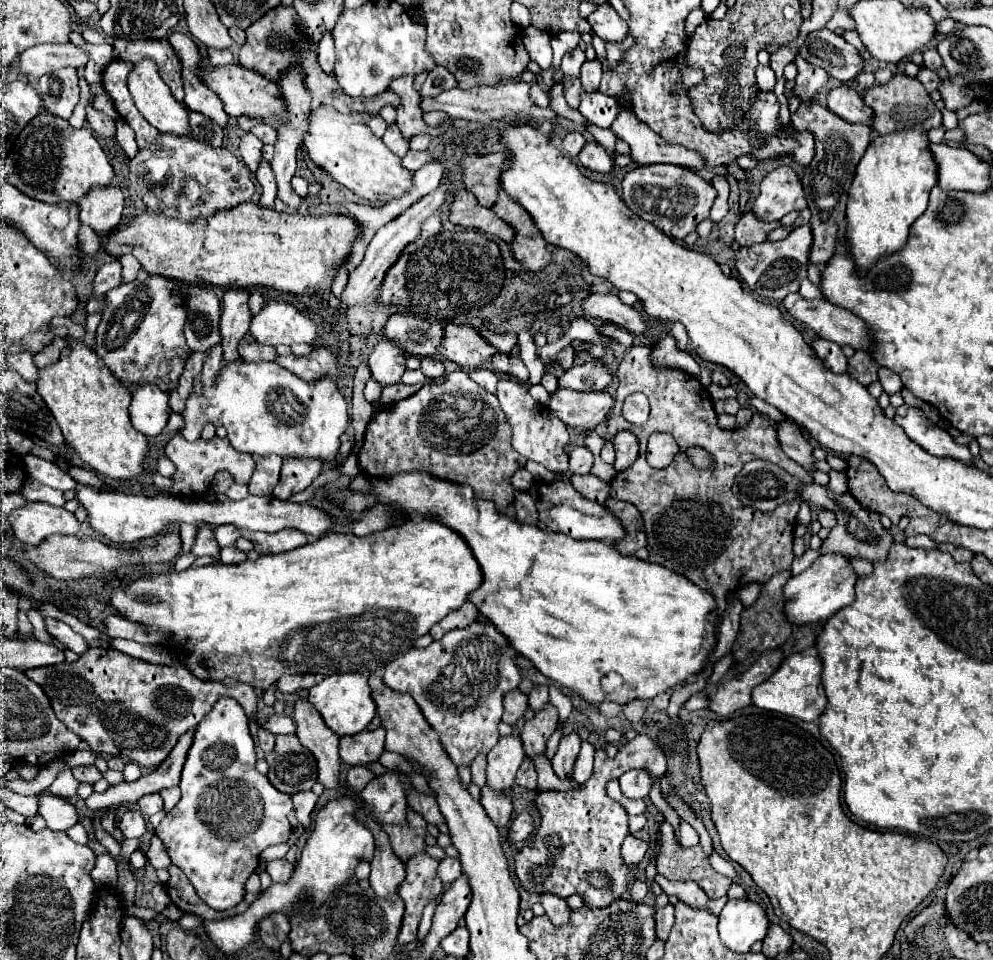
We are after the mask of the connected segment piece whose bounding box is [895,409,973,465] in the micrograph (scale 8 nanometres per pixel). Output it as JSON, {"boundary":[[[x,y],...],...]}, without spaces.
{"boundary":[[[909,409],[905,417],[895,417],[895,423],[905,429],[905,433],[921,445],[925,451],[937,457],[951,457],[965,465],[973,465],[973,455],[967,445],[959,445],[945,429],[929,421],[921,409]]]}

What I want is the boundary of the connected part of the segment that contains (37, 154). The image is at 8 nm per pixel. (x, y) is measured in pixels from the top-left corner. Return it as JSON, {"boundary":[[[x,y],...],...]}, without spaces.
{"boundary":[[[39,113],[19,133],[13,153],[1,165],[5,179],[25,195],[45,203],[77,203],[93,187],[111,185],[115,171],[89,129],[75,129],[69,121]]]}

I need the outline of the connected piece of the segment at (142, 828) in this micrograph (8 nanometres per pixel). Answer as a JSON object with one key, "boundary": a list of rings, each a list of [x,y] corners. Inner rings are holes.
{"boundary":[[[127,811],[119,819],[119,829],[127,839],[141,839],[147,831],[147,825],[139,811]]]}

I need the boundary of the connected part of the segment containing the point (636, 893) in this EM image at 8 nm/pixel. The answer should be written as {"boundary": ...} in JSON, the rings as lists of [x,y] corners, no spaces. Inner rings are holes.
{"boundary":[[[641,879],[633,881],[633,885],[631,885],[631,897],[633,897],[633,901],[641,903],[647,893],[649,893],[649,885],[645,881],[641,881]]]}

